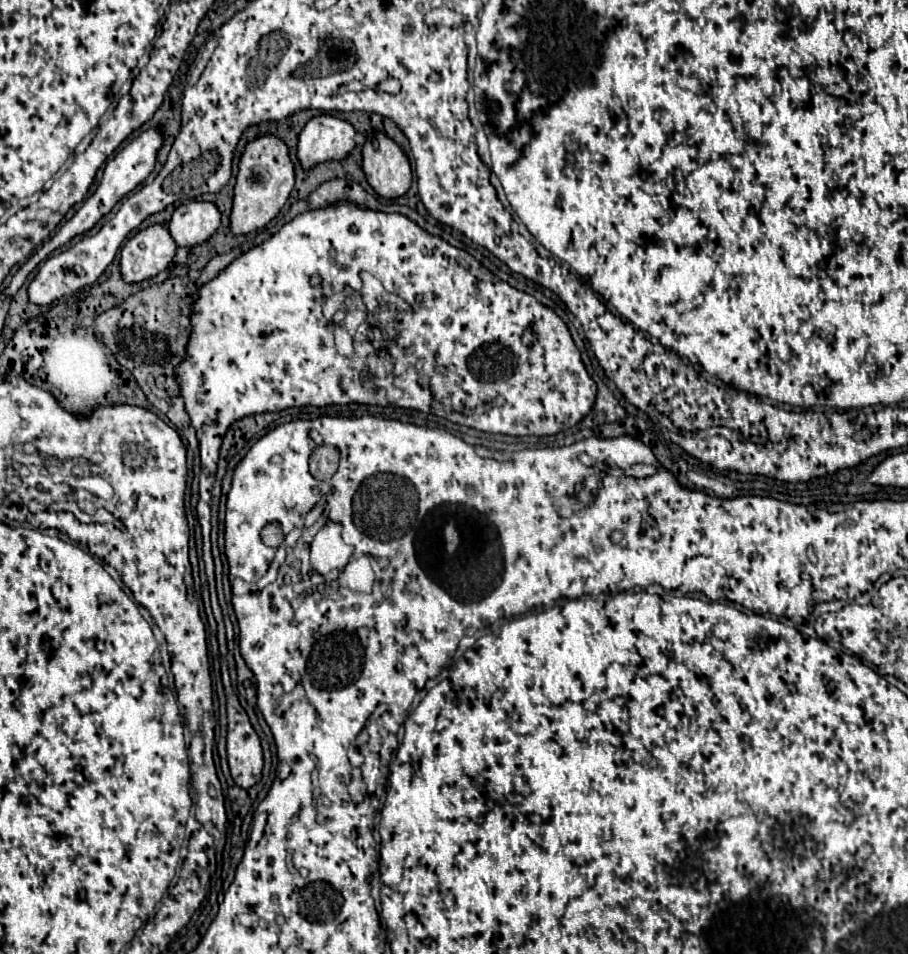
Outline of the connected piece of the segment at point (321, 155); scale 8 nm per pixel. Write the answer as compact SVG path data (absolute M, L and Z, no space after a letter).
M319 114L299 134L297 158L303 168L325 160L341 160L355 148L355 128L337 116Z

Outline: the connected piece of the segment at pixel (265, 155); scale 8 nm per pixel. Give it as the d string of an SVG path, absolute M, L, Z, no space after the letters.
M263 134L247 142L239 160L239 172L235 182L231 232L247 234L257 228L263 228L269 220L273 220L279 214L293 186L295 186L295 164L289 156L289 146L279 136Z

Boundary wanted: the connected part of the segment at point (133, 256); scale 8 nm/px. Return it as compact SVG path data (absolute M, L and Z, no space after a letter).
M165 224L139 230L121 250L121 272L125 282L143 282L169 266L177 250Z

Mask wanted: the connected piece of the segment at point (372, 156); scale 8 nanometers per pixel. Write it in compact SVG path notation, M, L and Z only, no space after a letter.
M371 132L363 144L363 170L369 184L385 198L403 196L411 186L411 164L403 148L385 132Z

